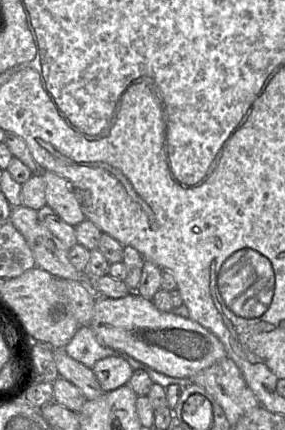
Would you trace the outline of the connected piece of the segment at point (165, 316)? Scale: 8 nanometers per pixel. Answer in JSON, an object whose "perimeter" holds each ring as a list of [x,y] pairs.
{"perimeter":[[[137,292],[123,298],[97,296],[89,325],[103,346],[126,353],[152,369],[175,378],[190,378],[227,356],[219,338],[190,318],[158,310]]]}

